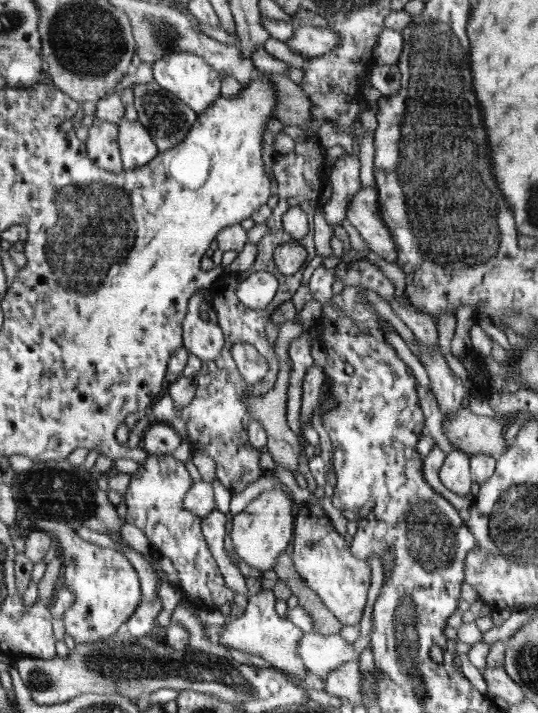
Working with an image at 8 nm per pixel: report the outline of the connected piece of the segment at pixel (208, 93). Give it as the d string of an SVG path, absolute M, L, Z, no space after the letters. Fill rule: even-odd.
M166 51L161 59L155 60L151 66L155 81L168 92L174 93L181 98L188 106L199 112L205 112L212 105L212 100L217 100L220 94L220 80L218 73L213 66L201 56L190 51L177 53Z

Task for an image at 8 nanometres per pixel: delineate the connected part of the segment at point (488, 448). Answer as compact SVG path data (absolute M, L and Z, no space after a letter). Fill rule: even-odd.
M462 405L442 422L444 436L454 448L471 456L488 454L496 461L508 450L505 429L506 422L502 418L477 416Z

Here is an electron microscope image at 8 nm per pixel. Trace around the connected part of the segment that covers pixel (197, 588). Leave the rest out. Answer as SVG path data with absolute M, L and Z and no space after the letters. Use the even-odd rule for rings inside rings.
M150 455L146 461L140 464L140 468L131 475L131 481L125 493L126 498L126 516L125 523L140 528L147 536L150 548L153 554L168 556L179 572L180 590L183 590L185 600L188 600L193 606L197 602L194 600L204 600L208 606L224 606L232 604L232 590L224 584L223 576L220 576L220 570L213 554L210 554L208 543L204 538L203 532L200 532L200 517L192 514L185 508L186 493L192 488L193 482L186 465L174 458L172 455Z

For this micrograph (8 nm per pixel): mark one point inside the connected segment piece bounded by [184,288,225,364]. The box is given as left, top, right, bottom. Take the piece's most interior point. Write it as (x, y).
(204, 339)

